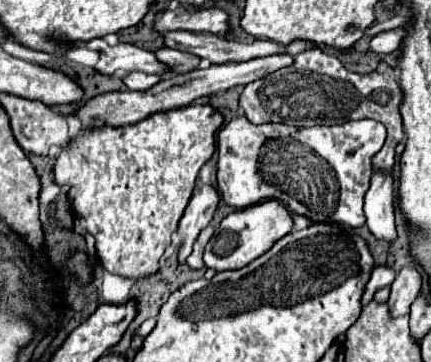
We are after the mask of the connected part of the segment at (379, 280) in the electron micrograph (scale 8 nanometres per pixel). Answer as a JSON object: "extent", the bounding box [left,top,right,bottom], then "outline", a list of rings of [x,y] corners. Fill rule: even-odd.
{"extent":[362,265,396,305],"outline":[[[378,265],[378,267],[374,267],[372,277],[370,277],[368,285],[366,285],[366,293],[364,293],[364,297],[362,297],[362,305],[366,305],[368,301],[372,301],[376,289],[390,285],[394,279],[396,279],[396,271],[394,271],[394,269],[386,267],[386,265]]]}

